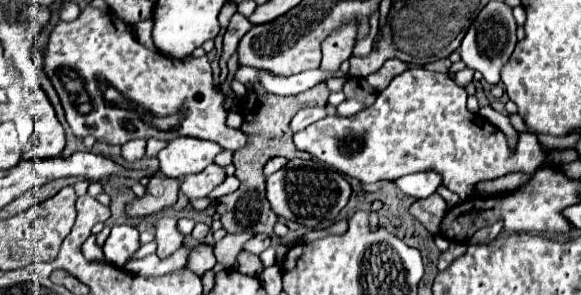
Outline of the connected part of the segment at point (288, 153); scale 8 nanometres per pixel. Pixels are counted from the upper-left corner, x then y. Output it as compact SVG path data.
M259 84L247 86L247 88L249 88L249 96L241 104L241 114L245 118L245 122L241 124L241 130L251 134L253 140L245 148L235 152L235 156L233 156L233 164L237 168L235 176L241 180L241 186L233 194L221 196L217 200L217 212L221 214L223 228L229 234L237 234L237 232L273 234L273 226L277 222L277 216L269 208L269 202L265 198L263 166L273 156L285 156L288 160L311 158L309 153L295 148L295 144L291 140L291 132L289 132L289 120L295 116L297 110L301 110L305 106L327 106L329 90L325 84L317 84L311 90L305 90L305 92L295 94L295 96L275 96L275 94L265 92L263 86L259 86Z

